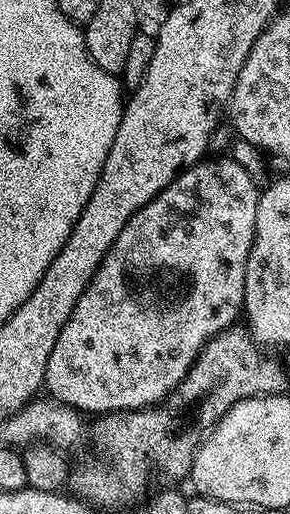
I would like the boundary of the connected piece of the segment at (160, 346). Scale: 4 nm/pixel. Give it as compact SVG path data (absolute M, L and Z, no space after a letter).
M224 157L224 159L219 160L210 159L211 158L203 159L194 164L191 168L185 169L184 172L180 173L171 184L165 187L163 191L156 196L155 199L147 202L143 208L140 208L139 211L128 220L127 224L124 225L123 230L119 235L116 236L111 248L108 249L107 255L104 256L99 268L97 268L96 274L92 277L91 283L87 287L87 291L80 296L79 303L73 308L71 315L68 317L68 321L63 325L63 329L61 329L59 337L57 337L55 341L55 346L51 351L51 355L49 359L47 359L47 369L44 371L44 388L47 393L49 391L48 396L52 400L62 402L64 405L71 406L73 409L87 415L88 413L93 413L92 415L100 415L102 413L121 412L127 409L143 409L148 408L151 405L160 404L161 401L168 397L170 391L172 391L187 375L187 371L193 365L194 359L200 355L203 346L205 346L216 333L221 332L222 329L230 328L230 326L236 322L233 321L236 317L238 320L238 318L242 316L242 307L244 306L242 295L246 279L247 256L250 255L251 243L254 242L255 213L258 210L258 199L260 197L259 185L258 182L247 173L246 169L239 165L239 163L235 162L233 158Z

